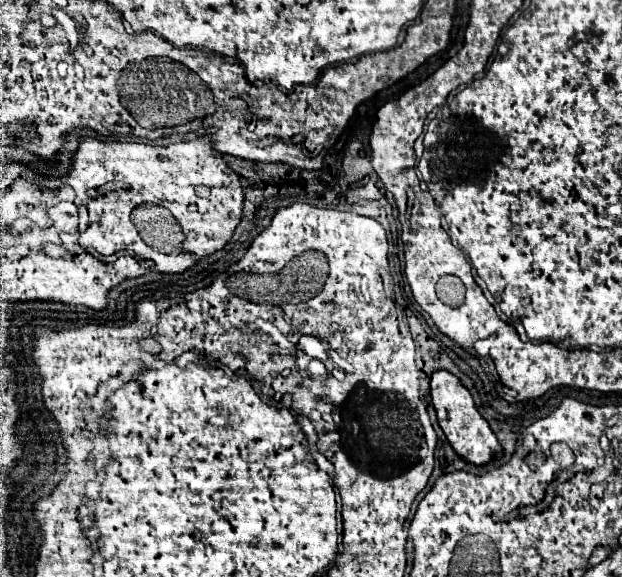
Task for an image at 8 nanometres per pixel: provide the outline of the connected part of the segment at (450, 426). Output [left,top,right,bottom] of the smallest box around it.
[430,371,504,467]

